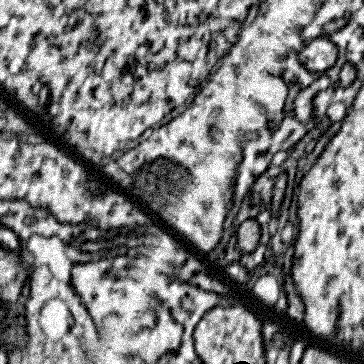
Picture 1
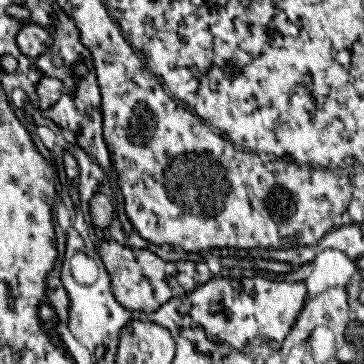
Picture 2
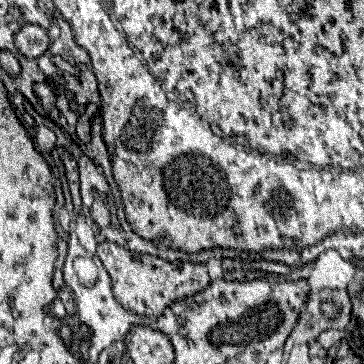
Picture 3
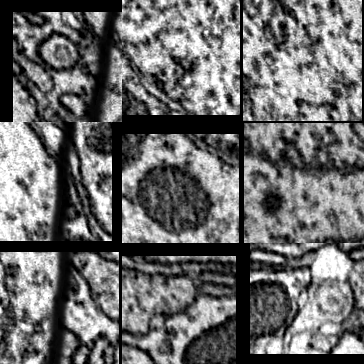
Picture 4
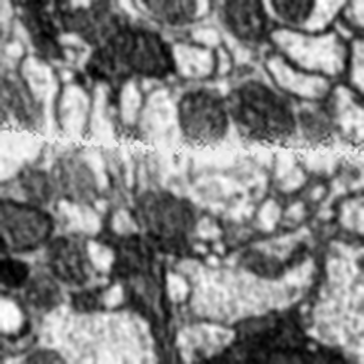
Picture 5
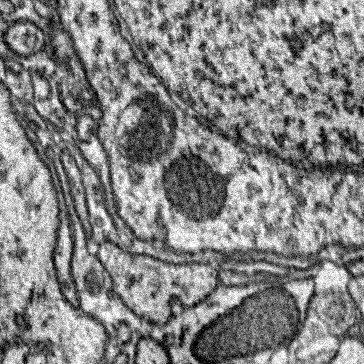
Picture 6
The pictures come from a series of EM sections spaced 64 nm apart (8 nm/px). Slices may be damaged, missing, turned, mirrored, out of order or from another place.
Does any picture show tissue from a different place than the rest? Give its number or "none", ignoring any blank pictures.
5

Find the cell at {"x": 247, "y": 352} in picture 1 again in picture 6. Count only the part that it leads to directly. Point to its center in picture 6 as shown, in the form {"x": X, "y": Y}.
{"x": 152, "y": 362}

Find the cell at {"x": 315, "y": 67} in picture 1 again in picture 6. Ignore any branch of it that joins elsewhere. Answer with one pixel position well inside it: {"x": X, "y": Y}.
{"x": 25, "y": 38}

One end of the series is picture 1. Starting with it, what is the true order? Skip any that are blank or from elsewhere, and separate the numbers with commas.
1, 2, 3, 4, 6

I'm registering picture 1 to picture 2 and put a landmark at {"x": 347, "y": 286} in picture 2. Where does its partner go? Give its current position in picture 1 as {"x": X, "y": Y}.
{"x": 28, "y": 267}

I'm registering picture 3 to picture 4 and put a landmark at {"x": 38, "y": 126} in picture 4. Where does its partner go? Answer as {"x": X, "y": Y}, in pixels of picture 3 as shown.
{"x": 32, "y": 128}

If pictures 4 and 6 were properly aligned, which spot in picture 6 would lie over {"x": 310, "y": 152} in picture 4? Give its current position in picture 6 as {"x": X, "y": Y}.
{"x": 317, "y": 152}

